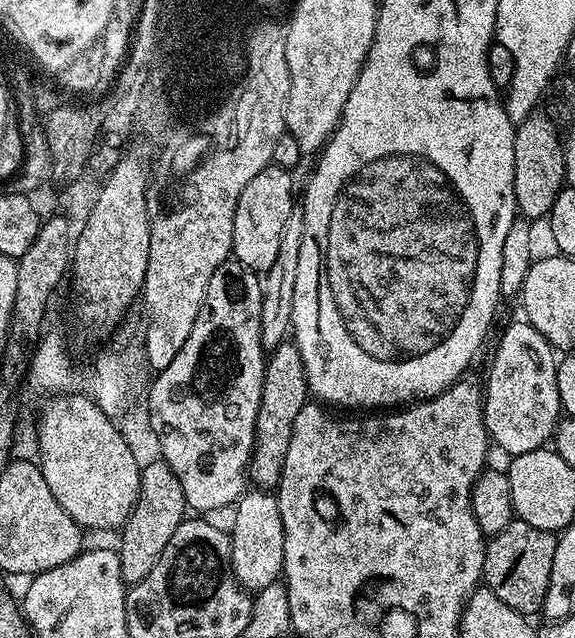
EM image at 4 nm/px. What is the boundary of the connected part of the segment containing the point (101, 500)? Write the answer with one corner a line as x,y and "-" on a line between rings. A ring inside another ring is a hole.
60,392
40,410
40,427
36,430
36,446
40,449
38,465
46,480
46,488
66,508
66,512
81,528
92,530
119,531
132,514
140,491
140,471
142,462
136,459
130,443
124,439
117,423
98,408
98,404
87,393

